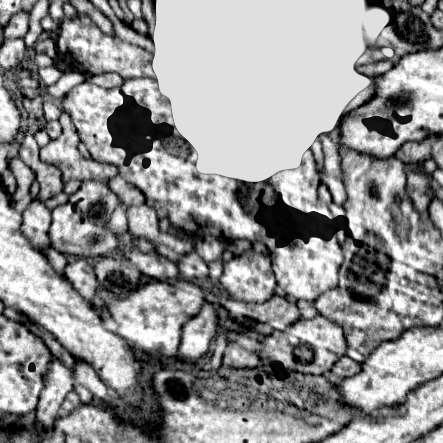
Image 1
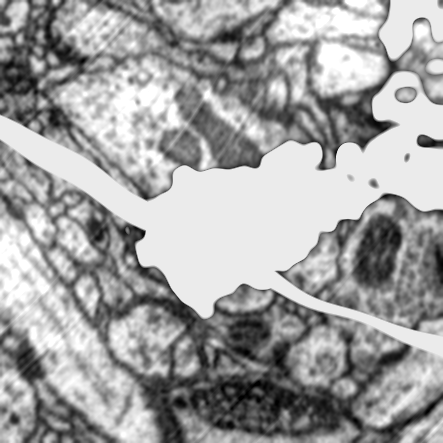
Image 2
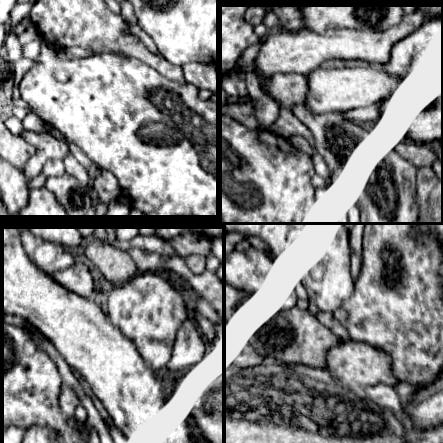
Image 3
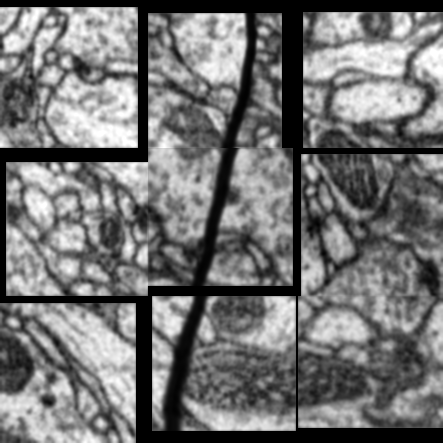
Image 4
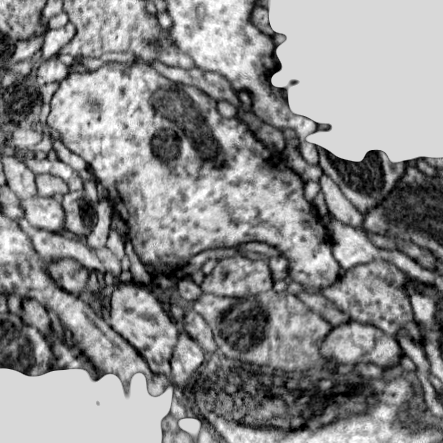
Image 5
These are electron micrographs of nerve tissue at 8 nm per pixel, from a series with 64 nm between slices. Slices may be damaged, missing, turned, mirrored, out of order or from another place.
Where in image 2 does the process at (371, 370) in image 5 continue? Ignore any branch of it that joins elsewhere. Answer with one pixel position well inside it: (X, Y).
(345, 387)

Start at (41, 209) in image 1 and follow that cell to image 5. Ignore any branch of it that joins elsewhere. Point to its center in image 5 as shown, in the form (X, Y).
(20, 180)

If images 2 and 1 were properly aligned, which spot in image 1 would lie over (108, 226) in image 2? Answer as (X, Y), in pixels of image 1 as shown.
(109, 207)

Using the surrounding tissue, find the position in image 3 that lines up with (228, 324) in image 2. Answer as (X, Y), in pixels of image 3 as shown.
(235, 300)

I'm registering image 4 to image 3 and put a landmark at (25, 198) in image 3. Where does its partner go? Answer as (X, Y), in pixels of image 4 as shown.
(59, 230)

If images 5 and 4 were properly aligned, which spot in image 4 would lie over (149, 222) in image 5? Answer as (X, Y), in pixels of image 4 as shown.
(177, 213)

